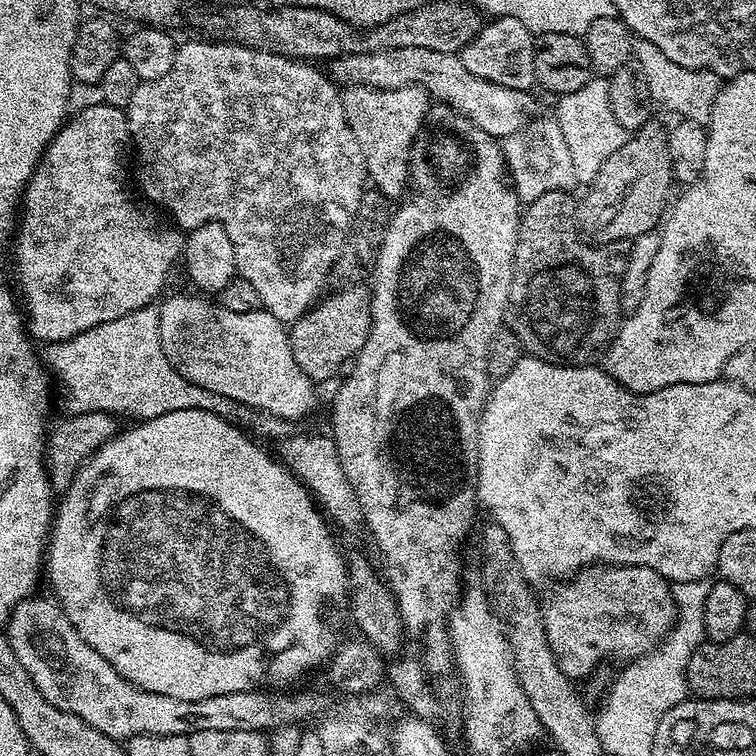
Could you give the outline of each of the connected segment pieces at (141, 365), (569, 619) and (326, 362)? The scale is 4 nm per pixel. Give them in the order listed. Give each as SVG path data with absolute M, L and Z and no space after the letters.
M155 303L142 306L130 314L122 314L122 318L114 318L114 322L102 322L61 344L47 345L43 350L45 365L64 387L64 404L71 415L110 412L117 418L133 416L133 421L139 422L153 420L162 414L174 414L174 410L206 410L250 430L261 428L277 438L289 435L289 421L248 408L234 398L214 394L182 378L182 374L170 366L162 350L160 309Z
M589 566L581 568L561 584L564 585L549 594L548 601L543 601L544 629L550 642L550 650L562 674L566 674L573 682L579 682L583 676L590 675L599 664L604 664L607 660L631 662L639 656L648 655L663 642L676 621L672 584L662 574L646 566Z
M352 282L333 296L325 295L288 328L294 362L313 382L328 380L344 363L355 361L372 329L372 297L363 283Z

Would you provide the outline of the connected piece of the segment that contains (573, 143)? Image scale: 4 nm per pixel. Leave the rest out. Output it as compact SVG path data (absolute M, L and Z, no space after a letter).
M594 76L590 82L570 92L563 93L557 100L555 119L565 135L566 146L570 149L576 179L579 183L589 184L597 176L602 163L610 158L619 147L624 146L629 133L614 117L610 107L609 84L605 77Z

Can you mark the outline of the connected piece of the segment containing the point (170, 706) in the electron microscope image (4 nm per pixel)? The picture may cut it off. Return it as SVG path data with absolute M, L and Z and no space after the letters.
M33 594L17 604L12 610L6 625L6 633L10 646L22 662L23 669L30 674L31 681L38 691L59 710L76 714L83 721L94 726L95 730L108 735L114 740L127 742L136 736L187 736L190 737L202 730L250 730L251 732L271 733L271 728L288 730L291 724L300 724L303 720L315 721L324 708L324 700L312 692L292 692L296 690L253 690L235 692L234 694L218 694L214 698L198 698L197 700L179 700L166 694L144 692L136 688L126 678L118 674L118 670L94 646L90 646L78 634L78 630L66 618L66 614L55 599L43 600L40 594Z

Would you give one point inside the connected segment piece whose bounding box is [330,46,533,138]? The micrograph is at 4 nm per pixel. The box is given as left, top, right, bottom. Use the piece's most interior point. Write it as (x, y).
(501, 111)

